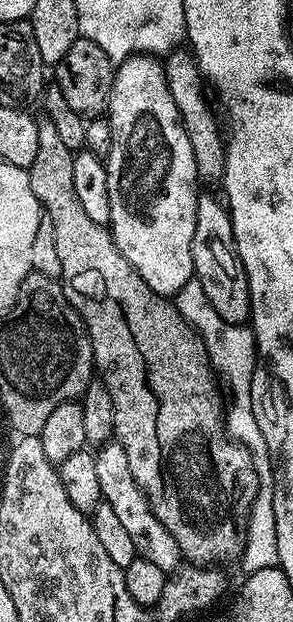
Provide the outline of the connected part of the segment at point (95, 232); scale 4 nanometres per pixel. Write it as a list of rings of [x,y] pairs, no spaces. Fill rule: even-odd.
[[[41,119],[37,121],[37,130],[39,131],[39,151],[35,151],[35,163],[31,163],[27,170],[31,191],[35,191],[35,199],[39,199],[44,216],[49,217],[51,224],[55,227],[55,247],[59,250],[60,280],[64,285],[65,298],[69,300],[71,307],[85,323],[85,331],[89,335],[89,342],[93,348],[93,364],[106,391],[111,395],[111,403],[115,403],[116,444],[121,445],[123,451],[127,451],[127,463],[131,463],[131,475],[135,475],[135,483],[139,483],[147,503],[153,508],[155,519],[159,519],[159,523],[163,523],[163,527],[167,527],[167,531],[171,531],[175,543],[179,543],[181,556],[190,566],[224,567],[223,565],[228,561],[240,562],[241,553],[244,552],[245,544],[248,543],[249,517],[252,515],[253,504],[257,499],[261,478],[248,446],[234,443],[227,432],[227,425],[223,420],[223,407],[221,411],[221,393],[217,390],[218,378],[211,368],[201,336],[197,334],[192,325],[185,322],[183,315],[179,315],[176,304],[170,298],[153,293],[151,287],[147,287],[147,283],[143,283],[139,271],[135,271],[135,267],[131,267],[131,263],[127,263],[127,259],[113,242],[113,235],[108,228],[99,223],[91,223],[91,218],[87,216],[75,193],[72,166],[75,153],[68,150],[66,144],[59,139],[59,134],[55,131],[55,124],[51,120]]]

